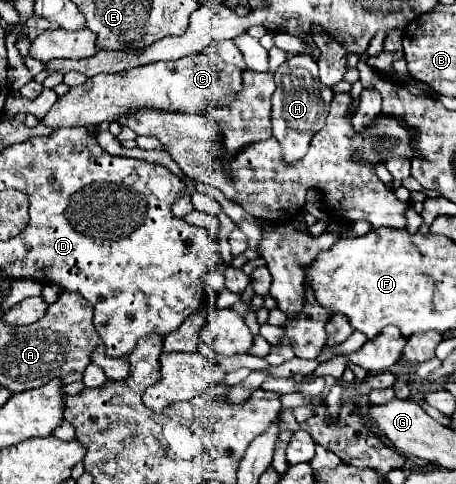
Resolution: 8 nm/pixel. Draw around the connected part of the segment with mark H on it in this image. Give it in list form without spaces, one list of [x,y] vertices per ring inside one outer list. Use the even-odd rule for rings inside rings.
[[[295,55],[293,57],[295,67],[291,69],[277,69],[275,73],[275,93],[271,97],[273,111],[271,111],[271,127],[273,127],[273,137],[281,145],[283,153],[283,163],[291,165],[299,159],[309,149],[309,143],[313,135],[323,129],[325,117],[333,99],[333,91],[319,81],[317,75],[317,63],[309,59],[309,55]]]

